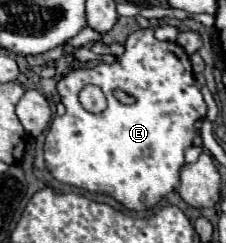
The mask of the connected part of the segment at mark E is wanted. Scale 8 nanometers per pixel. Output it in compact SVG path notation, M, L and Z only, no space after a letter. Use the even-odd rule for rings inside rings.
M138 29L126 39L126 51L122 57L118 57L114 63L102 63L92 69L72 69L68 75L64 75L58 83L58 93L62 95L62 103L66 107L66 113L62 117L56 117L46 131L46 143L44 143L44 157L46 167L50 173L66 185L82 187L92 193L106 193L118 199L126 209L142 211L152 205L156 205L162 197L166 197L170 191L176 189L180 181L180 169L184 165L184 151L192 145L192 139L196 137L194 123L198 119L204 119L206 115L206 103L196 87L196 79L192 73L190 57L178 43L158 41L154 37L154 29ZM84 85L98 85L106 99L108 107L106 111L94 115L84 111L84 107L78 101L78 93ZM114 89L122 89L132 93L134 103L124 105L114 97Z

